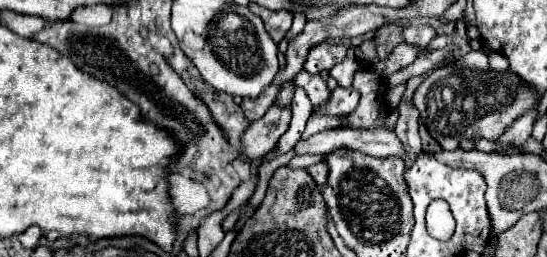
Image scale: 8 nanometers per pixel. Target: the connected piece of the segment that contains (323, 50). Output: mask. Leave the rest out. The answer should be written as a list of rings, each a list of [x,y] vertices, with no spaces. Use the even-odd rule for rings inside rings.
[[[321,42],[321,44],[315,44],[309,54],[307,54],[307,60],[305,60],[305,70],[311,72],[311,74],[319,74],[321,70],[331,70],[335,64],[343,62],[343,58],[347,56],[349,52],[349,44],[345,42]]]

